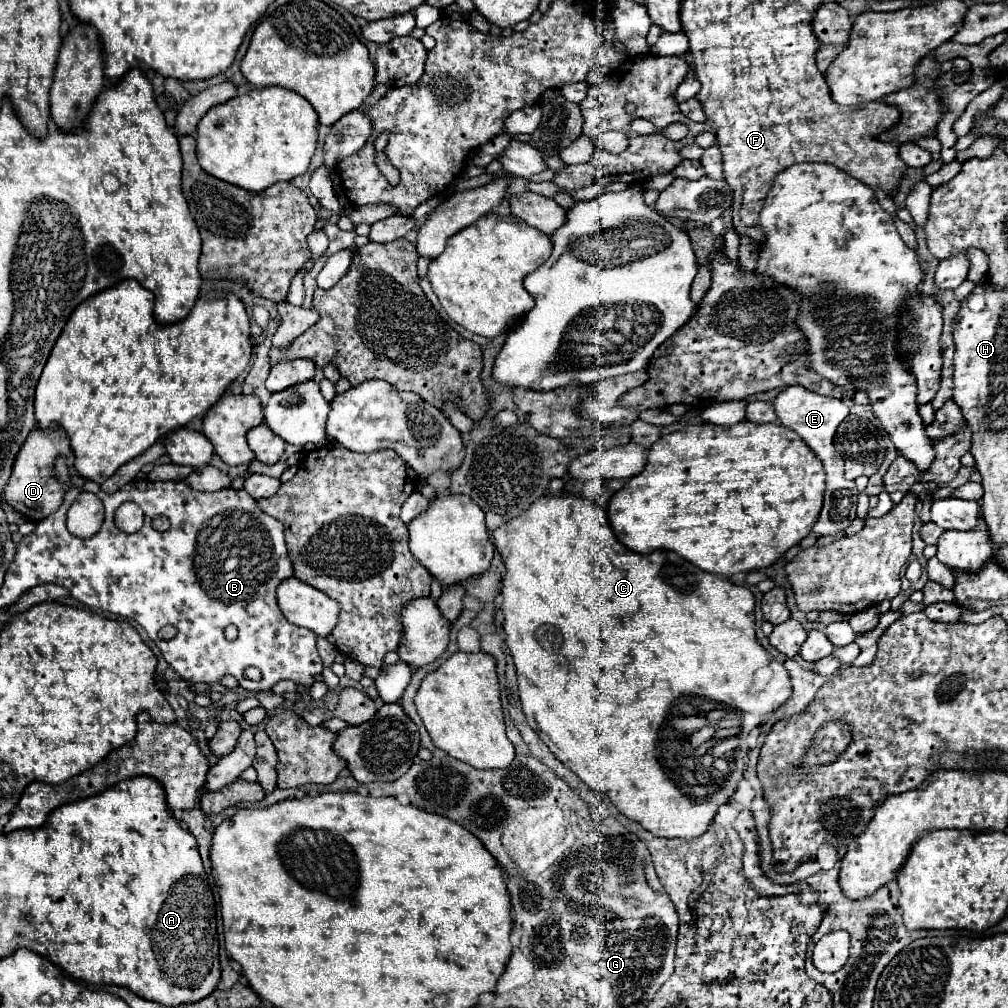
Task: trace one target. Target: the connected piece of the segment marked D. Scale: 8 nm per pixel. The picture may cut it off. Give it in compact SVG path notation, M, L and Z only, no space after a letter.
M50 425L46 429L36 427L36 431L30 431L30 435L26 437L26 443L22 443L22 451L18 451L18 459L14 459L10 479L6 481L6 487L2 493L2 497L6 497L6 501L10 503L10 507L14 507L20 515L24 515L32 521L40 521L40 519L46 519L50 513L54 513L60 507L64 491L60 487L60 483L56 483L52 477L54 457L58 457L58 455L64 455L68 459L68 465L72 471L72 483L76 483L78 487L84 483L84 479L74 469L74 453L72 453L66 431L62 431L62 427L58 429L56 425Z

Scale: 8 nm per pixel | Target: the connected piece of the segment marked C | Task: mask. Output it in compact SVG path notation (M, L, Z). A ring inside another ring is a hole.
M602 487L602 489L600 489L600 497L598 497L596 501L588 501L586 497L574 495L574 493L570 493L570 495L558 495L558 497L556 497L556 495L542 495L542 499L536 499L522 515L514 517L510 523L504 523L502 527L498 527L498 529L494 531L494 545L496 545L498 553L502 555L502 559L504 559L504 577L502 577L502 585L500 585L500 597L502 597L502 607L500 607L500 609L502 609L502 613L504 613L502 629L504 629L504 633L506 633L506 645L510 647L510 655L512 655L514 665L516 665L518 693L520 693L520 701L522 701L522 709L524 709L526 721L528 721L528 725L540 735L540 739L548 745L548 749L556 755L556 759L562 761L570 771L574 771L592 791L606 795L606 797L614 803L614 807L616 807L624 817L640 823L640 825L642 825L646 831L650 831L652 835L692 839L692 837L698 837L698 835L702 835L702 833L706 831L708 823L710 823L710 821L714 819L714 815L716 815L718 805L726 803L726 801L730 799L730 795L734 793L736 783L738 783L738 779L742 777L742 773L744 773L744 769L746 769L746 767L744 767L744 755L746 755L748 749L750 749L750 747L748 747L748 733L750 733L754 727L758 727L760 723L764 723L764 719L766 719L768 713L772 713L776 707L780 707L780 705L784 705L784 703L788 701L790 691L792 691L792 685L790 685L788 671L786 671L782 665L770 665L772 657L770 657L768 651L762 649L762 645L756 641L756 631L754 631L754 595L752 595L752 591L746 589L746 587L734 585L734 583L730 583L730 581L724 579L724 577L710 575L710 573L698 569L696 565L692 565L690 561L678 557L678 555L672 553L672 551L656 549L656 551L652 551L652 553L648 553L648 555L642 555L642 553L630 551L626 545L618 543L618 539L616 539L616 535L614 535L614 531L612 531L612 527L610 527L610 523L608 523L608 515L606 515L606 505L608 505L612 493L614 493L614 491L612 491L610 487ZM690 717L706 717L706 719L708 719L708 725L714 727L714 729L740 727L740 733L738 733L738 735L714 735L714 737L710 737L708 743L702 745L702 747L708 747L708 745L712 743L712 749L696 749L694 743L692 743L692 735L688 735L688 729L692 727L692 725L690 725Z

